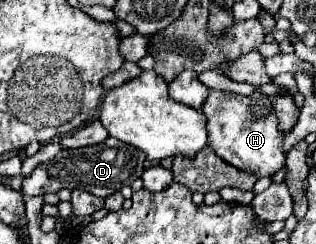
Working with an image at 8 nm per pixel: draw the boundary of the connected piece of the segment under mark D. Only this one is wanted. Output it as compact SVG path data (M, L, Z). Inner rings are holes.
M107 138L103 144L97 146L85 146L77 150L65 150L59 152L59 156L53 162L39 164L31 176L23 180L23 194L25 196L39 196L45 192L57 192L59 188L81 188L85 192L91 192L99 198L107 198L123 186L131 186L137 178L143 174L143 162L145 154L129 144L123 144L115 138Z

